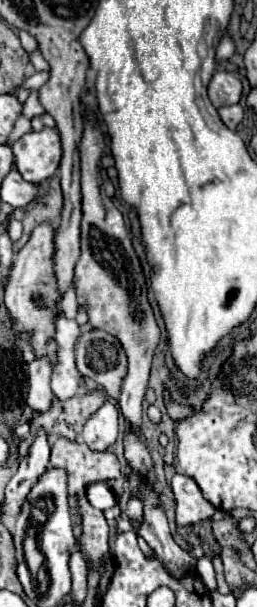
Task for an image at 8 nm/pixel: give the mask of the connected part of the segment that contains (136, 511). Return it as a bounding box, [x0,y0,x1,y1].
[127,497,143,523]

